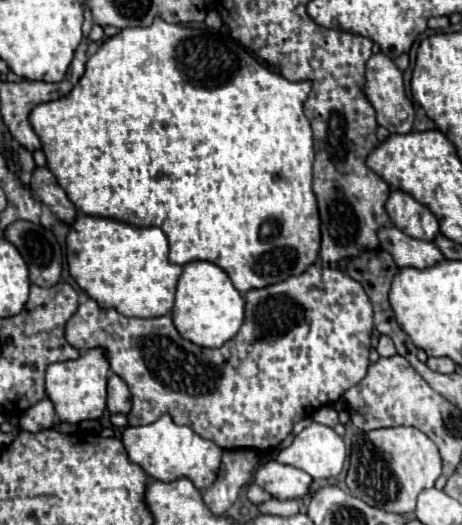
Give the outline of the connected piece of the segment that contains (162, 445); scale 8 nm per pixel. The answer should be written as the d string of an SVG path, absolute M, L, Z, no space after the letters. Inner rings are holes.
M167 414L161 416L157 422L149 426L129 426L123 432L123 444L129 454L129 458L139 464L147 476L159 480L159 482L173 482L181 476L189 478L193 486L203 492L207 490L221 468L221 454L223 450L211 442L197 436L189 426L175 424Z

